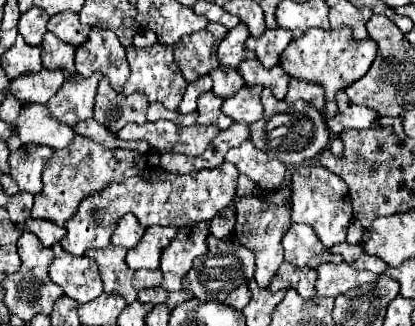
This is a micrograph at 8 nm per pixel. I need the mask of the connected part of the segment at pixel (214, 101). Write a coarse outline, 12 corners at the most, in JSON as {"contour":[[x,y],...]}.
{"contour":[[212,91],[198,97],[198,123],[228,129],[222,97]]}

